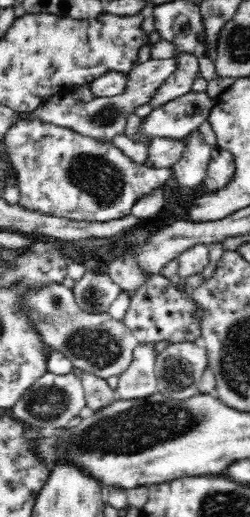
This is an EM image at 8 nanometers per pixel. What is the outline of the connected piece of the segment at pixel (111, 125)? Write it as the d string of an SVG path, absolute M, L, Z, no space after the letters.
M176 57L170 59L152 59L135 65L127 74L124 89L112 97L97 97L92 101L75 101L65 93L52 94L45 104L34 111L39 118L60 127L71 129L81 136L98 140L102 144L110 144L116 136L125 133L126 119L136 111L136 107L150 106L151 97L158 92L159 87L174 73Z

